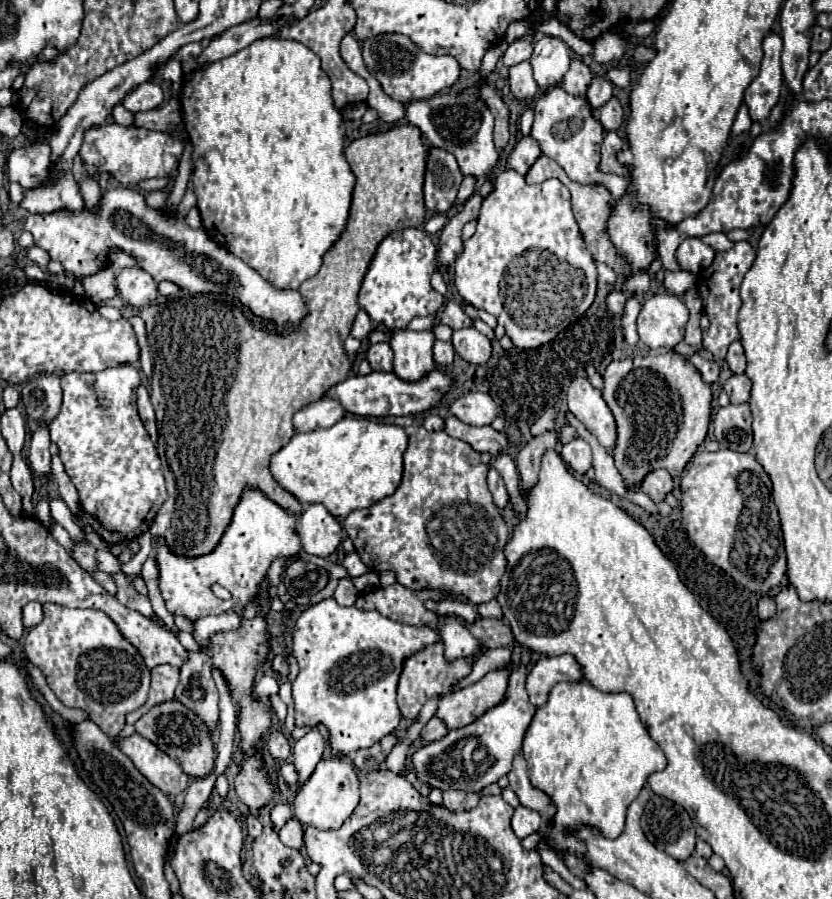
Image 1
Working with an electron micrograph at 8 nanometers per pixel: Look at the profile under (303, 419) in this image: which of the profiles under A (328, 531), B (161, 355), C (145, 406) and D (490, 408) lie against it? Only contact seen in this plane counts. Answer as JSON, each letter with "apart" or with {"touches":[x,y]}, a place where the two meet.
{"A":"apart","B":{"touches":[301,408]},"C":"apart","D":"apart"}

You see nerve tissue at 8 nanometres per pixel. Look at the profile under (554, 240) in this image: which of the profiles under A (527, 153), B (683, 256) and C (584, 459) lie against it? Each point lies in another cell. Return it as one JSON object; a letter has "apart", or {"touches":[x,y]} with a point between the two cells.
{"A":{"touches":[516,170]},"B":"apart","C":"apart"}

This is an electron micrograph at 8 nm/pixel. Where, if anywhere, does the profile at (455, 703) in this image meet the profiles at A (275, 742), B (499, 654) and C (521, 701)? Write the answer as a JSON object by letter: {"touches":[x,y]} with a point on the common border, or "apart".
{"A":"apart","B":{"touches":[481,678]},"C":{"touches":[490,707]}}

